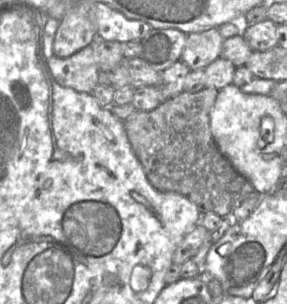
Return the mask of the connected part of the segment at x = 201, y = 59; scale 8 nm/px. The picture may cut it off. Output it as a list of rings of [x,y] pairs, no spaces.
[[[209,28],[186,35],[186,42],[180,60],[190,70],[205,69],[221,56],[224,38],[218,28]]]

